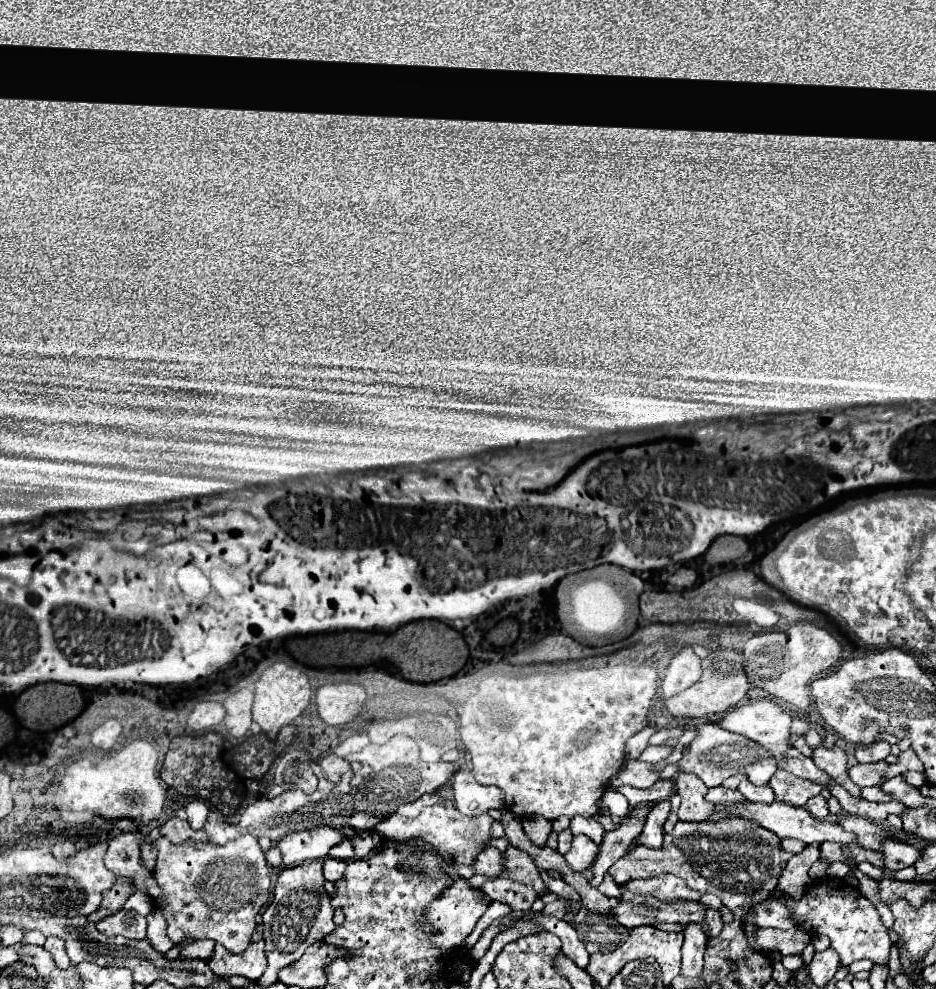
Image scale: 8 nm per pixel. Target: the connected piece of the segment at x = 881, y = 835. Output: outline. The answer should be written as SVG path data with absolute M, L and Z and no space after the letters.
M858 816L842 818L840 820L840 826L846 832L852 832L856 836L856 840L860 842L862 848L876 850L876 852L880 852L880 840L884 840L884 838L890 836L886 830L882 830L882 826L872 824L868 820L864 820L864 818L858 818Z

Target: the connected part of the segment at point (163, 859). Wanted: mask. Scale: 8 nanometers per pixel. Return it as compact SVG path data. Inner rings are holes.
M252 834L238 836L224 846L210 842L170 844L160 838L154 878L164 890L168 906L160 908L168 922L168 936L180 942L184 936L210 938L228 952L240 954L250 944L256 914L270 898L270 872L264 852Z

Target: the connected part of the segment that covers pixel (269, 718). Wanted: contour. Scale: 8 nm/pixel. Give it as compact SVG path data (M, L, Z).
M276 662L270 668L264 670L260 680L256 682L256 698L254 698L254 708L252 708L252 718L262 726L262 732L272 740L280 732L280 728L288 726L294 722L296 716L304 712L304 708L310 704L312 698L312 688L308 682L308 676L302 674L296 668L286 666L284 662Z

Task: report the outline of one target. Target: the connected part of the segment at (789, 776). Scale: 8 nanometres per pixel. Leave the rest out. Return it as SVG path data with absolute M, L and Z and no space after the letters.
M778 770L768 784L774 790L778 802L786 802L792 806L804 806L806 800L810 800L812 796L818 796L822 792L820 784L798 778L788 770Z

